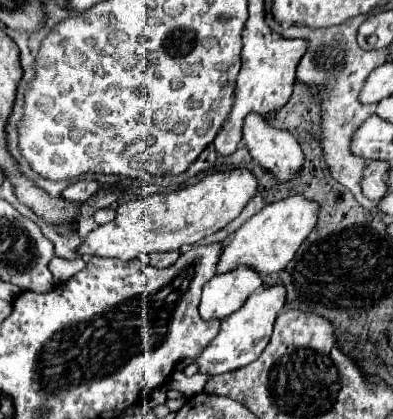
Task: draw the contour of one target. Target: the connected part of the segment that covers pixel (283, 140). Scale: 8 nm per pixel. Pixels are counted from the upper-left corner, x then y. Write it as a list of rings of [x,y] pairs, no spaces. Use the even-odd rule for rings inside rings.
[[[249,114],[243,126],[243,142],[251,158],[273,174],[277,182],[289,182],[303,168],[303,152],[299,142],[285,130],[269,128],[263,116]]]

